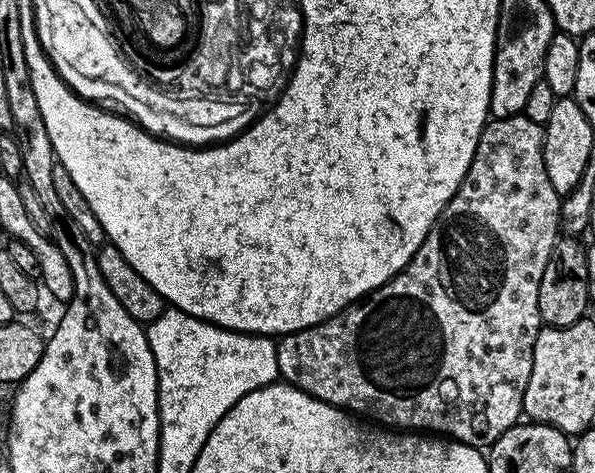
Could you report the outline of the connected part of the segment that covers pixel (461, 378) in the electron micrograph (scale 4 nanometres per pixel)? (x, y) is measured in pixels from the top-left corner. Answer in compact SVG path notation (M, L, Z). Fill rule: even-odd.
M523 115L490 120L479 135L477 150L471 159L471 167L467 167L463 183L455 191L447 207L443 207L439 219L430 227L427 239L423 239L419 251L415 251L409 264L385 285L380 285L360 301L348 305L334 317L328 317L327 320L306 329L284 334L277 341L277 372L280 380L286 385L302 389L307 395L325 401L328 405L336 405L339 409L372 419L382 426L396 427L401 431L428 431L433 435L444 435L446 438L461 441L464 445L474 445L480 450L494 445L499 435L503 435L503 431L518 424L523 417L523 395L531 379L535 339L543 328L539 315L539 283L543 279L543 267L547 267L547 259L559 236L561 215L562 194L557 193L555 187L551 187L551 179L547 179L547 167L543 163L544 142L543 126L531 123L531 119Z

